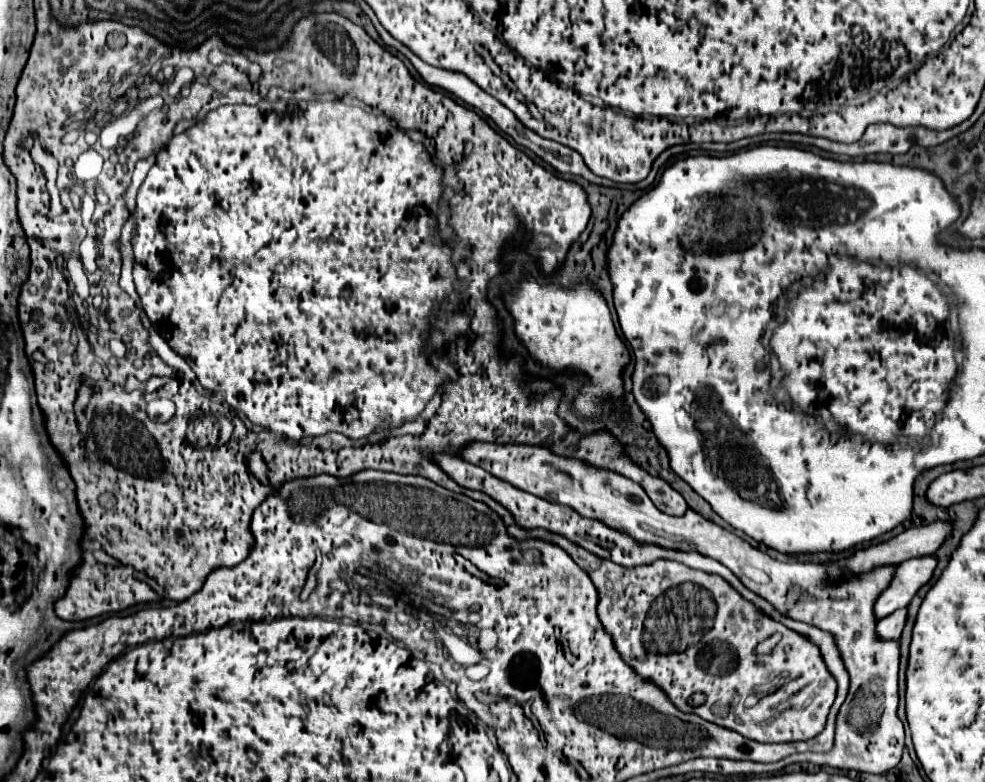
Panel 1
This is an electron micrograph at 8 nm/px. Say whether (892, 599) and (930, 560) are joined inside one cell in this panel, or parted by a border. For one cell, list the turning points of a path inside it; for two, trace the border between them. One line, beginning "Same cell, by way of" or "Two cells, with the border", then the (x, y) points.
Same cell, by way of (912, 581)

